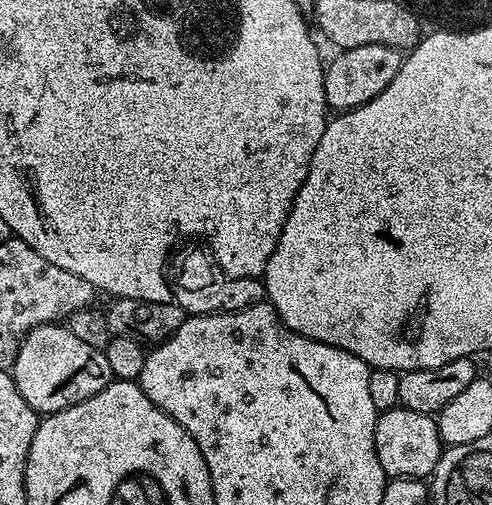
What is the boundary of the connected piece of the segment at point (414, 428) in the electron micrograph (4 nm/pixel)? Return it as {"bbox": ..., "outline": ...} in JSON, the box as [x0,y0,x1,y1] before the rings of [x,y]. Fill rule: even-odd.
{"bbox":[375,406,445,480],"outline":[[[402,406],[378,413],[375,422],[375,445],[377,458],[381,458],[381,466],[387,477],[400,480],[423,480],[430,477],[445,451],[436,417],[417,414],[417,410]]]}

